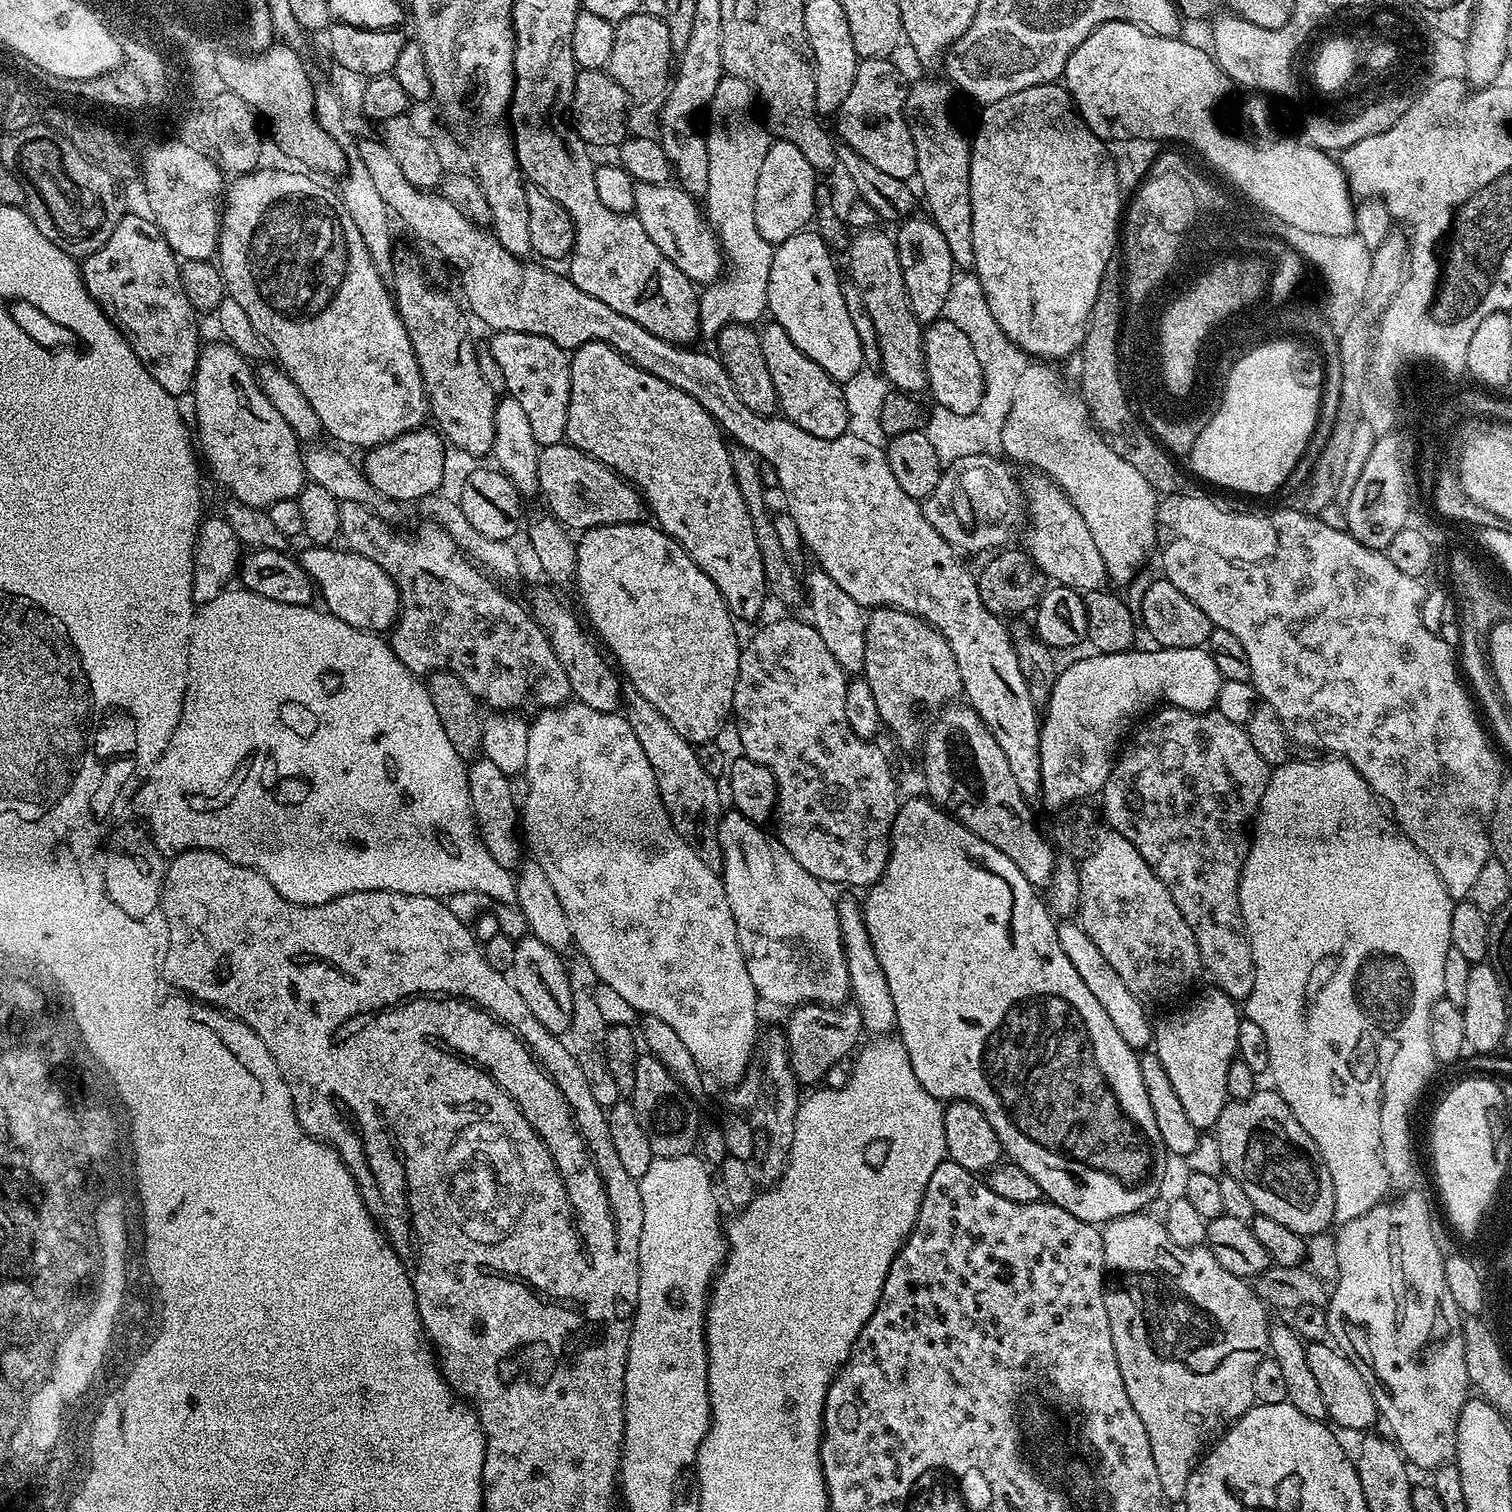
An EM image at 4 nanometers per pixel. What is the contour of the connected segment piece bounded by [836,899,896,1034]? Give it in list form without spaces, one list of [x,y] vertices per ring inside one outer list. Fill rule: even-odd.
[[[859,899],[839,901],[836,904],[836,914],[840,923],[840,937],[846,958],[850,996],[856,1007],[860,1009],[864,1032],[868,1034],[891,1033],[896,1024],[894,998],[890,998],[890,986],[886,982],[882,962],[878,962],[878,958],[874,954],[872,939],[866,930],[861,901]]]

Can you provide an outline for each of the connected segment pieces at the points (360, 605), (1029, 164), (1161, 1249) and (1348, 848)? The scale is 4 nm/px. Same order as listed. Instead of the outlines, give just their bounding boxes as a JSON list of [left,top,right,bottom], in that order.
[[299,546,400,634],[970,83,1122,362],[1100,1214,1270,1501],[1240,758,1454,1222]]

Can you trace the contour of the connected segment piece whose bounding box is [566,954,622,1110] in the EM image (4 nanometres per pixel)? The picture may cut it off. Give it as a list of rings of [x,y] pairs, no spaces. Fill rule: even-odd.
[[[579,954],[573,955],[571,961],[567,961],[568,981],[570,982],[570,1006],[572,1007],[572,1017],[570,1026],[566,1033],[566,1043],[568,1052],[578,1062],[578,1070],[582,1070],[582,1078],[590,1086],[590,1095],[598,1106],[605,1110],[613,1108],[617,1102],[622,1099],[622,1094],[618,1086],[614,1086],[614,1078],[610,1078],[610,1070],[606,1066],[604,1057],[604,1030],[605,1023],[602,1014],[598,1011],[596,999],[594,999],[594,990],[597,986],[594,966],[586,962],[586,958]]]

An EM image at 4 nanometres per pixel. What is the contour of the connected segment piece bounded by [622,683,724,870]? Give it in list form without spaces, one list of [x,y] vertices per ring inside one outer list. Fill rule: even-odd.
[[[625,683],[622,688],[622,704],[626,709],[626,715],[630,722],[630,730],[634,730],[638,743],[642,745],[642,750],[646,758],[650,761],[650,770],[654,770],[654,782],[658,782],[658,794],[670,814],[670,820],[680,837],[689,844],[714,870],[723,869],[724,855],[720,845],[720,818],[722,807],[720,808],[720,788],[717,777],[706,774],[702,770],[702,762],[698,762],[698,754],[694,745],[657,710],[653,704],[646,702],[642,694],[633,684]]]

